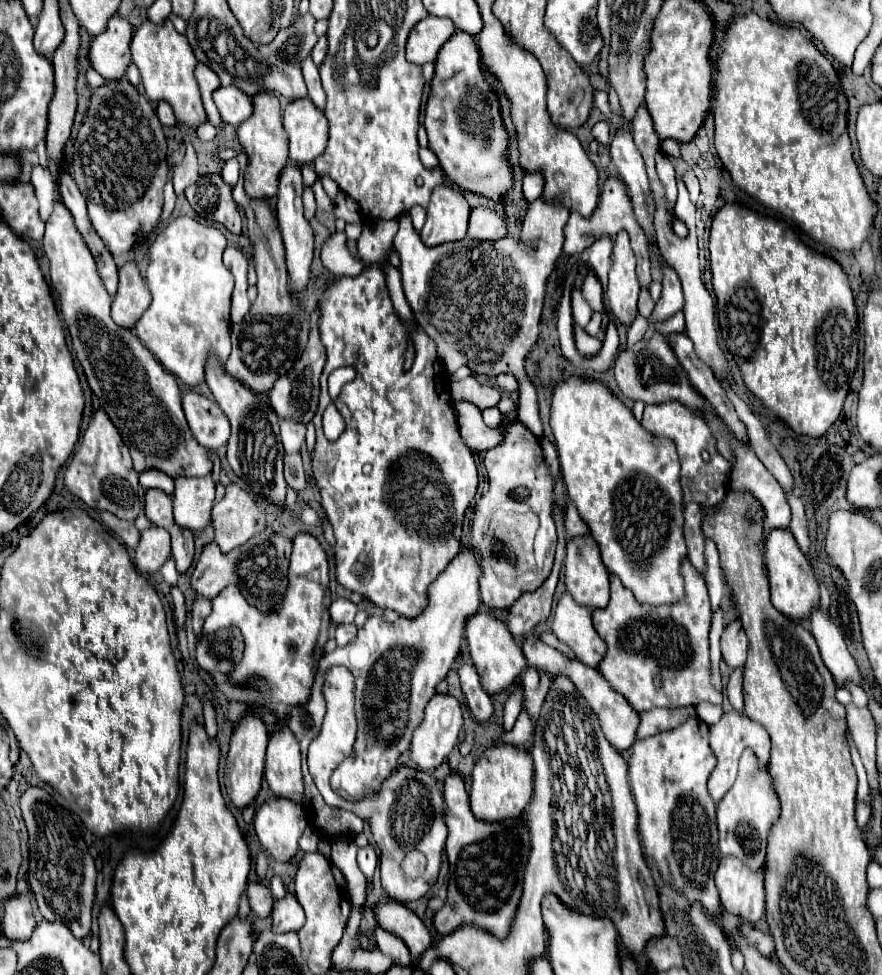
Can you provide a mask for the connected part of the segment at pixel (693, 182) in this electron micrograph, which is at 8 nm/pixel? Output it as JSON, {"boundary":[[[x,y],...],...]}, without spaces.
{"boundary":[[[690,169],[687,170],[682,177],[682,180],[689,192],[691,201],[696,203],[700,195],[700,186],[694,172]]]}

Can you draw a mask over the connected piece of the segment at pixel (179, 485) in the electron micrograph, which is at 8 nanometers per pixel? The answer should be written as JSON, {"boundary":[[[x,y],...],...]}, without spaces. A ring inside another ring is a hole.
{"boundary":[[[212,473],[200,479],[178,477],[174,481],[174,521],[190,531],[204,529],[210,523],[216,481]]]}

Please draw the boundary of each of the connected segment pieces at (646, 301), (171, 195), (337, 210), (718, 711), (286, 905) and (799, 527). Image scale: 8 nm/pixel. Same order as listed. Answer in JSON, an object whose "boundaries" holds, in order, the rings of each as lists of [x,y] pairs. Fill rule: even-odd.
{"boundaries":[[[[642,289],[640,291],[640,301],[638,301],[638,313],[648,319],[650,317],[650,313],[652,313],[652,309],[655,307],[655,302],[650,299],[650,295]]],[[[170,179],[166,182],[164,187],[164,208],[160,216],[160,221],[168,221],[170,215],[175,209],[176,200],[177,197],[174,192],[173,182]]],[[[338,193],[336,201],[334,201],[334,217],[340,217],[344,219],[346,223],[360,223],[362,221],[362,215],[358,211],[358,205],[354,199],[346,197],[346,193]]],[[[704,703],[700,707],[696,707],[696,715],[708,723],[708,725],[714,725],[714,721],[722,719],[722,707],[716,707],[716,705],[710,705],[710,703]]],[[[286,893],[286,897],[278,899],[274,903],[272,911],[272,931],[286,933],[286,931],[298,931],[304,925],[304,909],[298,905],[296,893]]],[[[793,491],[786,494],[787,501],[791,507],[792,518],[790,529],[793,533],[800,549],[809,559],[810,557],[810,533],[808,529],[808,520],[805,514],[805,508],[800,498],[794,495]]]]}

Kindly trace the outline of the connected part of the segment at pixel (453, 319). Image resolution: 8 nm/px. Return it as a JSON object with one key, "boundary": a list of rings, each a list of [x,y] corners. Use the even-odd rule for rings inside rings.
{"boundary":[[[526,173],[522,189],[528,203],[536,201],[530,203],[518,237],[498,241],[462,239],[426,247],[412,225],[412,217],[406,213],[398,219],[400,229],[394,239],[394,249],[402,261],[400,273],[406,299],[418,325],[436,341],[442,367],[454,373],[466,365],[472,375],[488,377],[512,373],[520,385],[517,419],[542,439],[538,395],[524,371],[524,363],[538,343],[546,285],[562,255],[562,229],[568,221],[568,211],[538,199],[542,193],[540,173]],[[516,321],[522,321],[522,327]]]}

